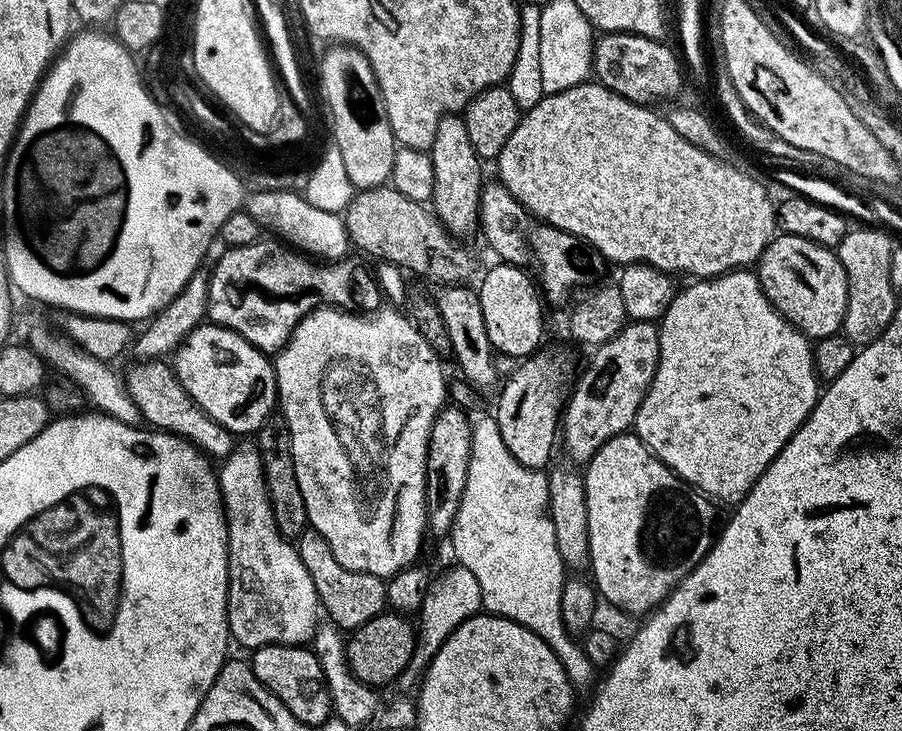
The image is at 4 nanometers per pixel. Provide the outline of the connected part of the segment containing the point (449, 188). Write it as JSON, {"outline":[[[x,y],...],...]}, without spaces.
{"outline":[[[463,115],[443,116],[438,122],[436,137],[430,149],[434,162],[434,194],[430,207],[436,217],[443,222],[444,229],[457,238],[468,238],[477,231],[480,223],[480,156],[470,146],[470,138],[466,138],[466,126]]]}

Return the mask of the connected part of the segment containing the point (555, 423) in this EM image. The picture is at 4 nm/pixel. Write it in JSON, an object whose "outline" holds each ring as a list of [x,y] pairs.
{"outline":[[[560,348],[543,352],[533,354],[520,362],[504,380],[504,389],[502,384],[494,409],[498,430],[502,430],[502,442],[506,442],[506,450],[510,450],[510,454],[514,454],[514,458],[518,458],[522,466],[537,470],[547,469],[553,463],[552,447],[555,444],[557,447],[558,444],[562,409],[570,388],[570,377],[573,375],[570,353],[563,352]]]}

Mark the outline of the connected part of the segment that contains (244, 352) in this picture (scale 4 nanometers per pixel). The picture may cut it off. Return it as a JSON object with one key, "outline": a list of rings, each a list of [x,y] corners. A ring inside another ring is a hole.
{"outline":[[[204,322],[194,328],[187,339],[176,348],[174,358],[176,377],[182,382],[186,394],[190,394],[190,398],[198,402],[201,410],[210,414],[210,418],[214,418],[214,422],[218,422],[227,432],[256,434],[268,417],[273,415],[278,404],[273,361],[234,330],[224,328],[221,324]]]}

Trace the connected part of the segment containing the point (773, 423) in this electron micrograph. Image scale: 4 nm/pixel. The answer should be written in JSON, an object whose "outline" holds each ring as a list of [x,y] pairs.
{"outline":[[[733,270],[725,272],[723,276],[700,278],[689,284],[692,284],[689,288],[684,288],[681,292],[679,289],[673,295],[672,301],[668,303],[667,310],[664,311],[663,316],[658,321],[660,357],[646,398],[636,415],[634,432],[635,435],[639,436],[640,441],[652,451],[657,460],[661,460],[670,471],[691,484],[697,492],[703,492],[705,496],[721,505],[724,503],[735,506],[748,497],[748,492],[754,486],[754,482],[758,482],[758,478],[762,478],[762,474],[770,466],[770,462],[774,462],[774,458],[791,442],[794,433],[806,422],[806,418],[812,413],[812,407],[816,404],[822,391],[822,384],[817,377],[814,358],[812,357],[813,341],[801,334],[768,301],[755,271]]]}

